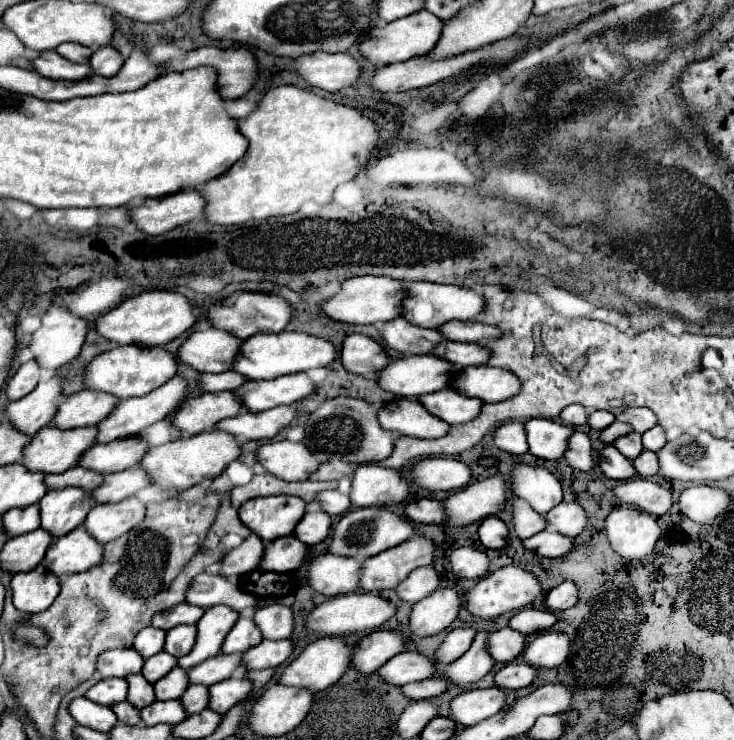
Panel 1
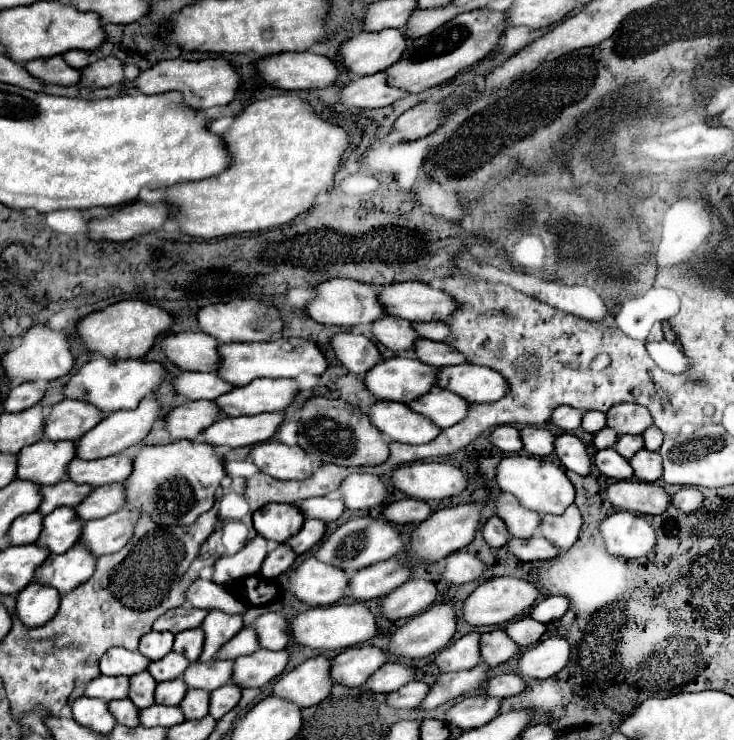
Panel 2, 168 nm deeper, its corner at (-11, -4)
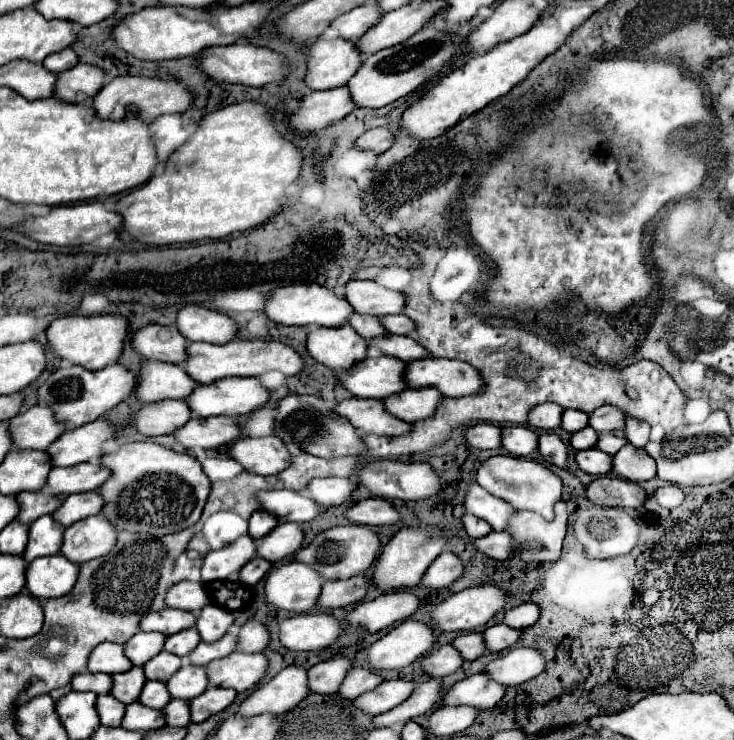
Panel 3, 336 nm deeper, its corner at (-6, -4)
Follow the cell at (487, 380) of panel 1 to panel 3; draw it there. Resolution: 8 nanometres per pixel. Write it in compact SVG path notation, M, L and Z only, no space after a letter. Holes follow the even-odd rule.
M426 358L408 364L404 380L408 388L436 388L442 396L474 396L482 392L480 372L460 360Z

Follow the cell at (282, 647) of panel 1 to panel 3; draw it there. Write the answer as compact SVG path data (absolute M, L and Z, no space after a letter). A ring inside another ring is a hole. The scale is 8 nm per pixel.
M234 652L226 658L210 662L206 666L206 672L212 686L246 692L252 690L264 678L266 668L268 668L268 658L264 652L258 654Z

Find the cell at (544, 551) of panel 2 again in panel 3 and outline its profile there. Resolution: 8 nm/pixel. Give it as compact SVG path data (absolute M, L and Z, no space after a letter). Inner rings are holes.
M490 532L476 540L476 548L494 560L508 560L514 554L514 546L514 538L508 532Z

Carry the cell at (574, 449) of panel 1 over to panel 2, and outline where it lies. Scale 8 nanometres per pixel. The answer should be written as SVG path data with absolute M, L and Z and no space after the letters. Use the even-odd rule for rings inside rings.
M561 434L555 438L555 454L559 456L561 464L577 474L589 474L591 460L587 454L585 444L573 434Z

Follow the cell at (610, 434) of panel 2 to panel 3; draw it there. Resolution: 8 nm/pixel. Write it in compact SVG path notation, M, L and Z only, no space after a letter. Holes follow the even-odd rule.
M586 426L586 428L582 428L580 432L576 432L576 434L572 434L572 446L576 448L576 450L588 450L588 448L594 448L596 446L596 442L598 442L598 432L592 428L592 426Z

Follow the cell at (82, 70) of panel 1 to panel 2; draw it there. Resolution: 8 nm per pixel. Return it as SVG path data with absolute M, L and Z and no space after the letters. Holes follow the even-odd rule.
M61 56L39 58L35 62L23 64L23 68L47 86L75 86L79 84L79 70L65 64Z

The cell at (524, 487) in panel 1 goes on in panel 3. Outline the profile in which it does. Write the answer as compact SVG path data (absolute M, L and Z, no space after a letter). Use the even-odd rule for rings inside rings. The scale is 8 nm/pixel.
M492 456L476 472L476 482L490 494L506 500L516 510L532 510L546 520L554 518L554 504L562 496L562 480L536 460L514 458L514 456Z

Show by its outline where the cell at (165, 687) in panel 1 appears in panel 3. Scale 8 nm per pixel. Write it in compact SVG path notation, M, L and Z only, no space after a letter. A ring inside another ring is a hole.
M150 680L142 688L140 696L142 696L142 704L144 706L158 708L158 710L162 710L162 706L166 706L172 700L166 684L162 684L162 682L150 682Z

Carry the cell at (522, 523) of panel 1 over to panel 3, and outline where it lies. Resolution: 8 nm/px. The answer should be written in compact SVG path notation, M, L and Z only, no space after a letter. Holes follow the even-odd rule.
M480 484L470 486L464 506L470 514L486 520L492 526L492 530L498 530L498 532L508 528L508 522L514 514L514 508L508 502L504 502L496 496L490 496Z

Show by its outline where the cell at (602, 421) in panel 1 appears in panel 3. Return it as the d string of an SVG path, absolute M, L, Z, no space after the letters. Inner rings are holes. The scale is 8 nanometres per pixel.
M564 410L562 414L562 428L570 434L574 434L576 430L582 430L584 426L588 426L588 418L590 414L580 412L580 410Z

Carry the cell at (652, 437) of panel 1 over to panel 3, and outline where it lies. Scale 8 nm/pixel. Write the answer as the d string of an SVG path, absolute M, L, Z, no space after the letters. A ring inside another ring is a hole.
M632 416L626 420L624 432L626 432L628 442L638 446L638 448L644 448L648 444L648 440L650 440L650 426L646 422L638 420L638 418L632 418Z

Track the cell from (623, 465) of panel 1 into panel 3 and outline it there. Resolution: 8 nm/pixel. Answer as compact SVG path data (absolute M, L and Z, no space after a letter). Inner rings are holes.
M598 448L578 452L576 462L584 472L594 474L594 476L604 476L604 474L612 472L612 456L598 450Z

